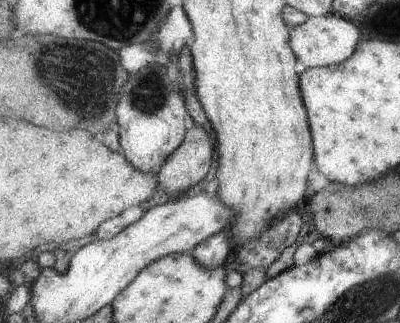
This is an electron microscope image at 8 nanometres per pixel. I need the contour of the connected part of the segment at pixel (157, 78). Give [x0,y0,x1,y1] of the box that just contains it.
[116,60,190,173]

